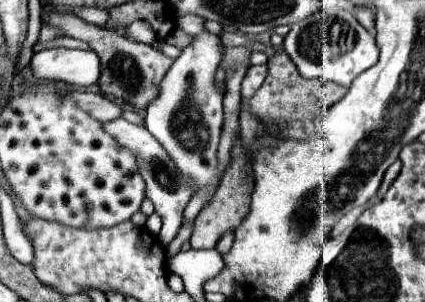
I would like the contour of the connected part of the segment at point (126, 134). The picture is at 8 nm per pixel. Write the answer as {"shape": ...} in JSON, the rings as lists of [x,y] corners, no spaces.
{"shape":[[[117,119],[117,121],[109,121],[103,125],[105,131],[115,137],[123,147],[131,149],[137,157],[139,157],[139,171],[147,183],[147,197],[153,201],[155,205],[155,213],[163,219],[163,229],[159,233],[159,239],[163,245],[169,245],[169,241],[177,235],[177,229],[183,221],[183,211],[189,203],[189,199],[195,193],[195,183],[189,175],[181,173],[177,169],[177,165],[173,165],[173,159],[165,153],[165,149],[161,149],[161,143],[157,143],[157,139],[145,129],[145,125],[133,125],[125,119]]]}

